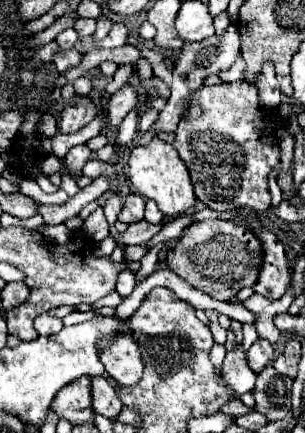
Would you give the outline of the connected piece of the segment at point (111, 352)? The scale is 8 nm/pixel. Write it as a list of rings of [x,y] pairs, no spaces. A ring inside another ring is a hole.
[[[116,336],[114,344],[108,344],[104,348],[100,360],[106,372],[122,386],[132,386],[142,378],[142,354],[130,336]]]

